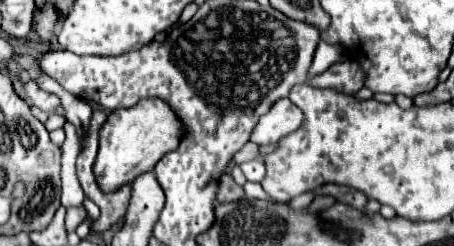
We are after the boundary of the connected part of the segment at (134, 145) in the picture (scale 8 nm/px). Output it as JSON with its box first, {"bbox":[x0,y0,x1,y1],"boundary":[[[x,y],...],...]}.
{"bbox":[94,98,186,192],"boundary":[[[158,98],[140,100],[134,108],[120,108],[110,112],[108,120],[100,128],[100,148],[94,164],[96,182],[102,190],[112,192],[124,184],[134,182],[136,176],[154,170],[156,162],[170,150],[178,148],[180,136],[186,134],[186,126],[180,122],[178,114],[170,110],[170,104]]]}

